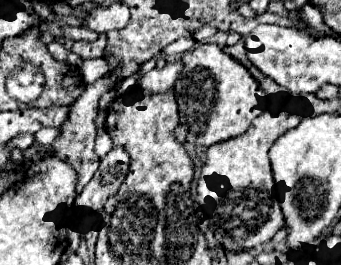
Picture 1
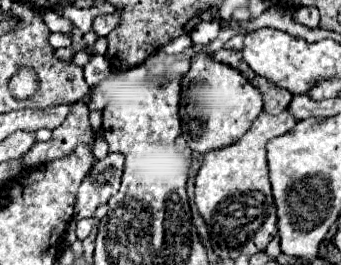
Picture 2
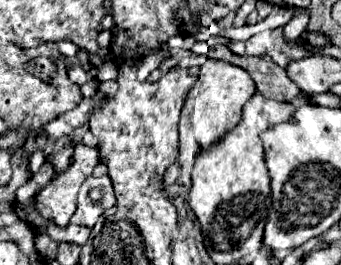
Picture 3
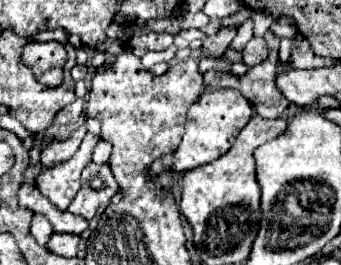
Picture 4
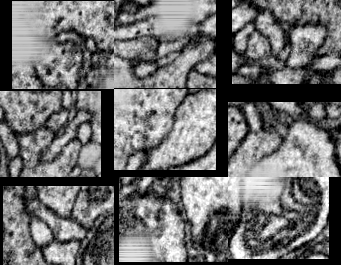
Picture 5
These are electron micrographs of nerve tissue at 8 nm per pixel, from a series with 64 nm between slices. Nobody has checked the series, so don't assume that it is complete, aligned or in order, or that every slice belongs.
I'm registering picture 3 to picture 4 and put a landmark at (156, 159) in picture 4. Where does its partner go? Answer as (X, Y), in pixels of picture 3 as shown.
(153, 177)

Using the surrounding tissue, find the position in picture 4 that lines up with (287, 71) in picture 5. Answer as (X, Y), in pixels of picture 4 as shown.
(283, 76)

